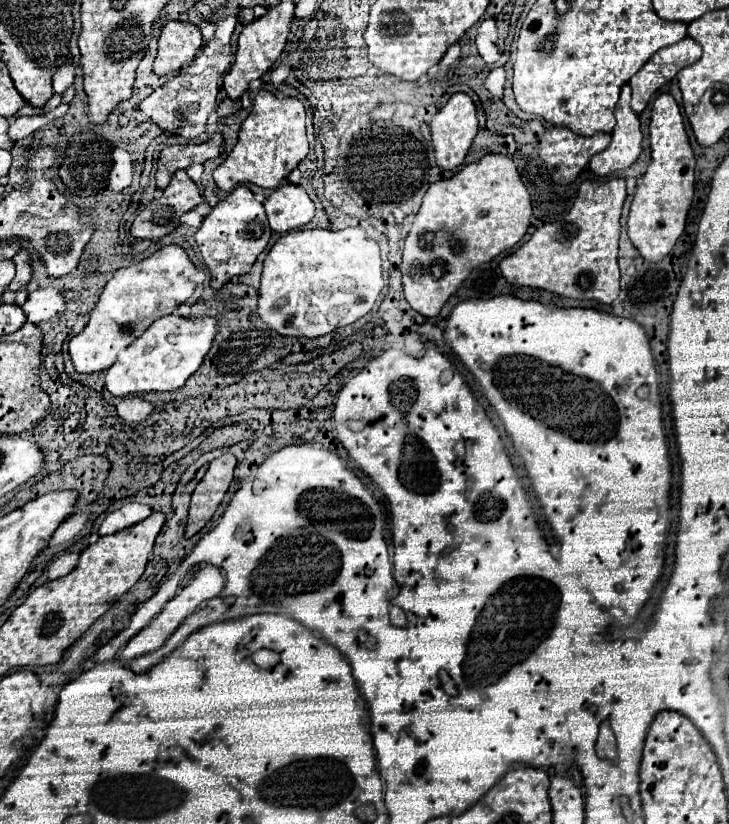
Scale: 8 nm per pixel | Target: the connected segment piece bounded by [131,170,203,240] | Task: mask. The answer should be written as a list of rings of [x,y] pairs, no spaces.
[[[179,170],[163,190],[163,196],[151,200],[151,204],[139,212],[131,224],[131,234],[135,238],[159,240],[175,230],[179,226],[181,214],[199,206],[201,200],[203,198],[195,182],[187,176],[185,170]]]

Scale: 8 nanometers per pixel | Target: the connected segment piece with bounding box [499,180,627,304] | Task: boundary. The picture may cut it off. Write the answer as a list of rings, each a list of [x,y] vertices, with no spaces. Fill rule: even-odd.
[[[611,180],[607,184],[583,182],[565,220],[543,224],[523,246],[501,260],[503,278],[515,286],[531,286],[565,298],[611,304],[619,296],[617,242],[625,196],[625,180]]]

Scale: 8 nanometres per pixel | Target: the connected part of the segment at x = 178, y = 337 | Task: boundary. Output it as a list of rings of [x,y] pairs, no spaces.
[[[169,314],[155,320],[147,328],[147,332],[141,334],[127,350],[123,350],[117,362],[109,370],[105,370],[105,388],[113,396],[131,396],[153,390],[179,390],[185,384],[185,380],[201,368],[217,336],[217,326],[219,322],[215,320],[215,316],[185,318]]]

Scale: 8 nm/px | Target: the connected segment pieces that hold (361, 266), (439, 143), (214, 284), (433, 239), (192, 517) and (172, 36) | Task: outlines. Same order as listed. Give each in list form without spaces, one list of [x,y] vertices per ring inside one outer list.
[[[359,226],[355,228],[345,228],[345,230],[339,230],[339,232],[333,232],[333,230],[293,230],[293,232],[287,232],[283,234],[275,244],[273,248],[267,252],[265,256],[265,262],[263,262],[263,274],[261,274],[261,288],[259,288],[259,316],[263,318],[263,322],[277,330],[279,334],[283,336],[307,336],[307,338],[317,338],[317,336],[323,336],[323,334],[329,334],[341,326],[347,326],[347,324],[353,324],[355,320],[363,318],[375,304],[377,296],[381,294],[381,288],[383,288],[383,270],[381,270],[381,256],[379,256],[379,246],[377,242]]]
[[[453,94],[431,122],[435,160],[443,170],[463,164],[465,154],[479,130],[477,110],[467,94]]]
[[[237,186],[223,202],[219,202],[205,218],[195,240],[203,262],[211,272],[211,288],[219,290],[233,276],[241,276],[251,270],[257,256],[267,248],[271,238],[271,228],[263,210],[263,204],[253,198],[253,192],[247,186]]]
[[[485,154],[481,160],[467,164],[453,178],[431,184],[423,198],[421,210],[417,212],[415,222],[405,238],[401,262],[405,300],[411,304],[413,310],[423,314],[425,318],[437,316],[447,298],[461,286],[461,282],[469,276],[473,268],[513,248],[525,236],[529,228],[529,218],[531,218],[531,196],[525,184],[521,182],[515,162],[503,154]]]
[[[229,452],[215,458],[209,464],[209,470],[205,472],[203,480],[197,484],[197,488],[191,496],[191,508],[189,508],[185,538],[191,538],[209,522],[209,518],[217,510],[217,506],[221,504],[225,492],[229,490],[235,464],[237,464],[237,460]]]
[[[179,20],[167,22],[159,36],[157,58],[153,64],[155,74],[167,76],[179,72],[195,58],[201,46],[203,46],[203,36],[195,24]]]

